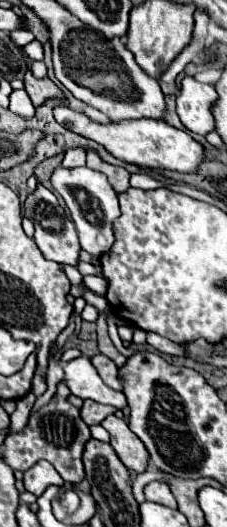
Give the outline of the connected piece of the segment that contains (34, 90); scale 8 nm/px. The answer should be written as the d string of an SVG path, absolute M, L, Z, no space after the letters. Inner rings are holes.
M23 54L25 62L27 62L27 74L25 74L25 90L33 102L33 106L41 106L47 98L61 98L61 90L53 84L53 80L49 78L43 78L43 80L37 80L33 74L31 74L31 60Z

